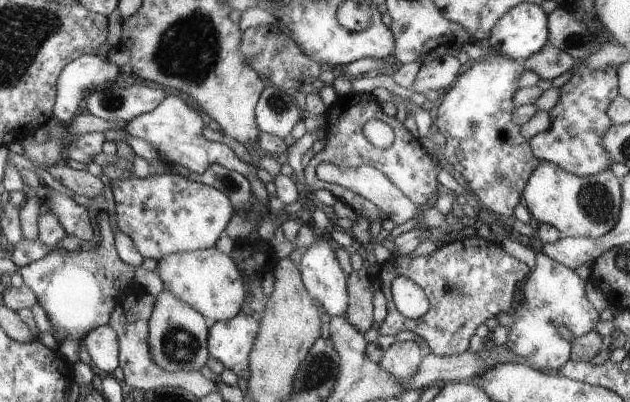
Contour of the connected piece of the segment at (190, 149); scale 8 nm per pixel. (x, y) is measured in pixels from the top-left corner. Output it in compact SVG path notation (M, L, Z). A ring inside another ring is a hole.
M167 96L160 101L160 104L153 110L135 119L128 121L126 131L134 136L148 141L159 153L161 159L171 167L182 165L188 171L196 174L203 174L209 166L218 165L229 170L237 171L243 175L251 184L251 192L254 204L260 208L268 208L268 198L265 184L257 177L257 168L252 163L244 163L234 154L230 147L221 143L210 143L202 137L202 119L198 113L188 109L188 105L180 97Z

